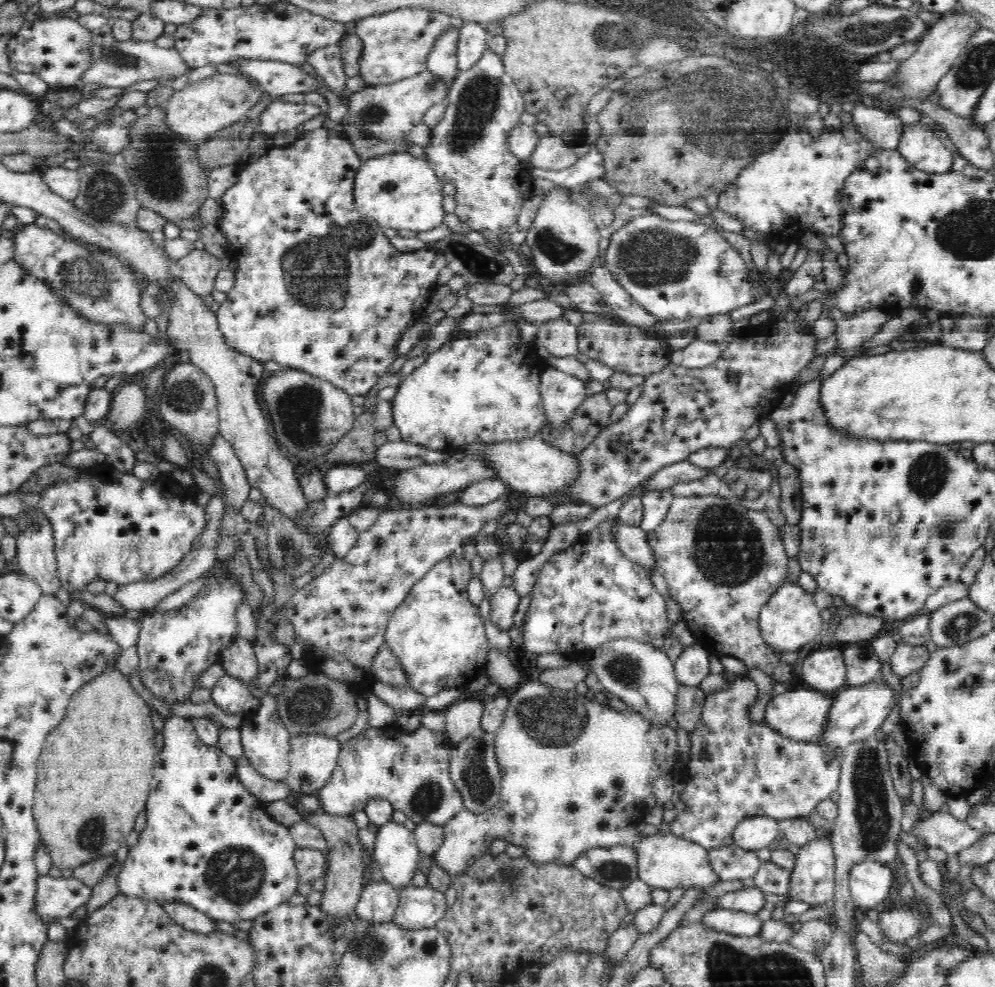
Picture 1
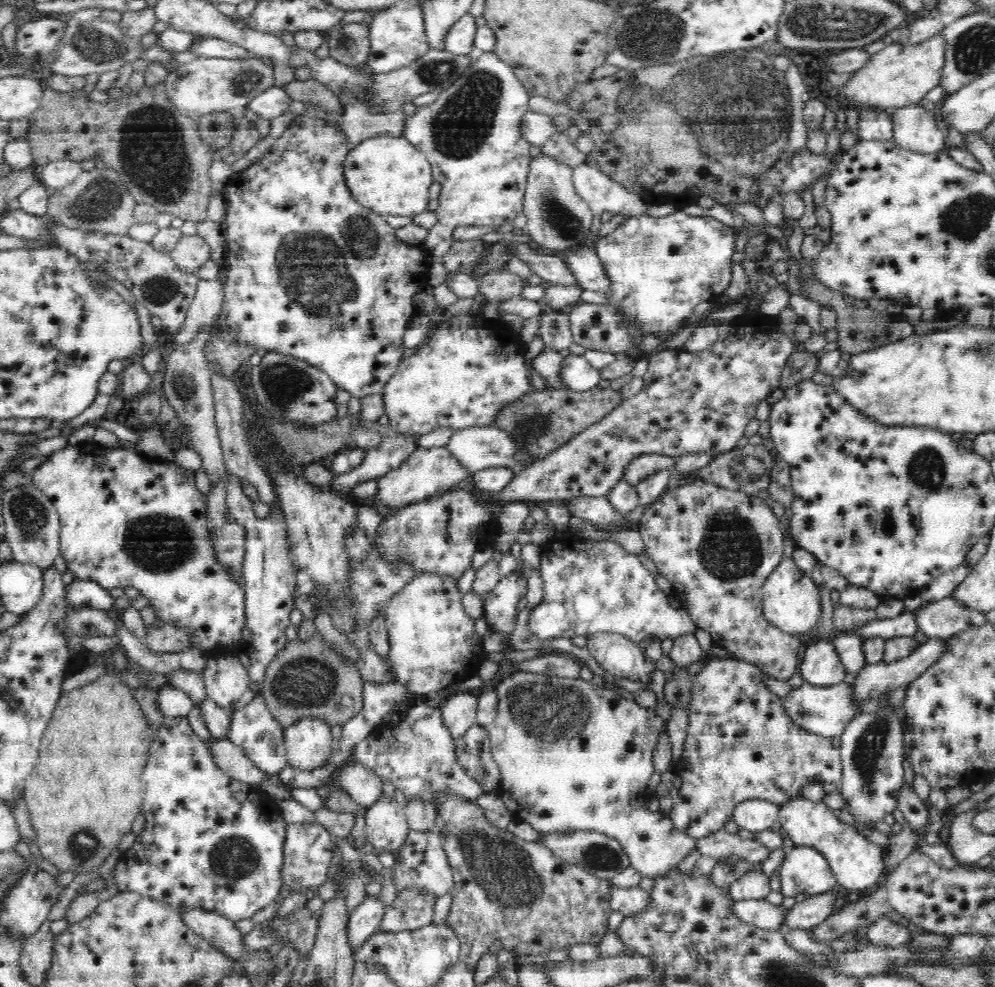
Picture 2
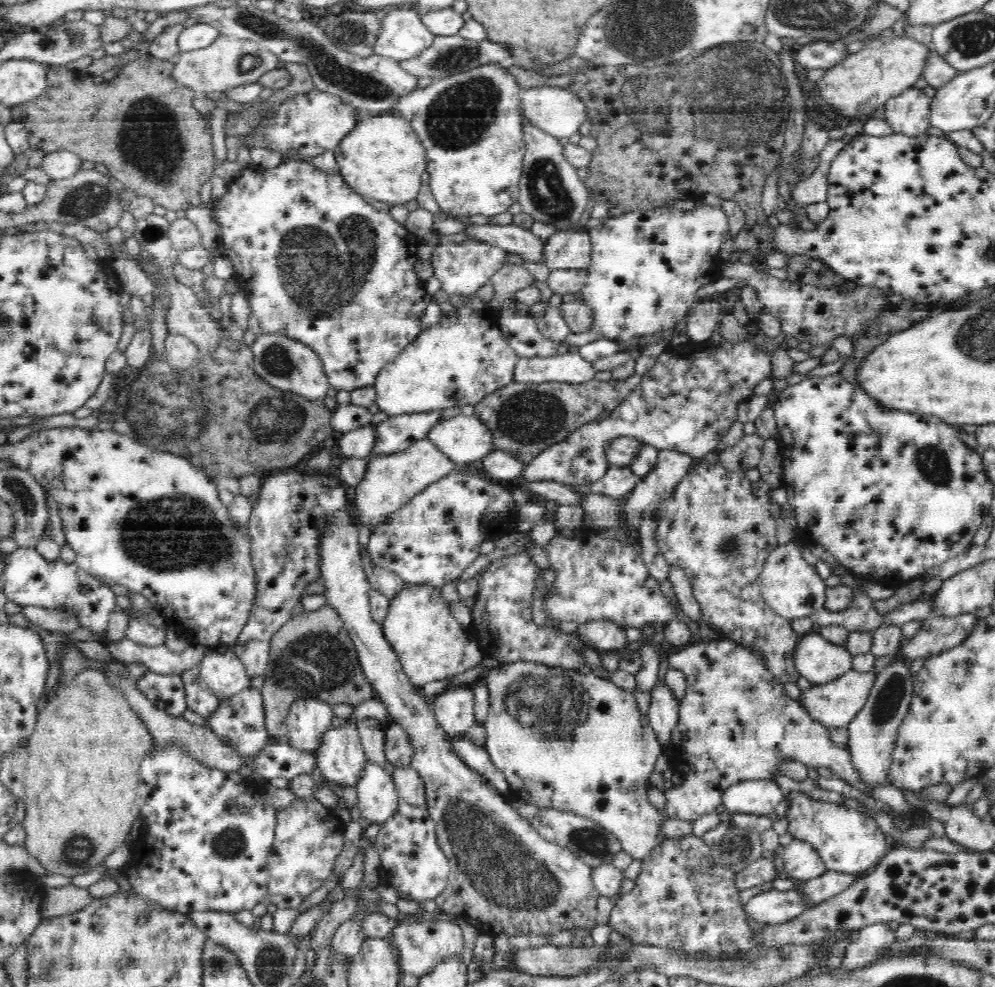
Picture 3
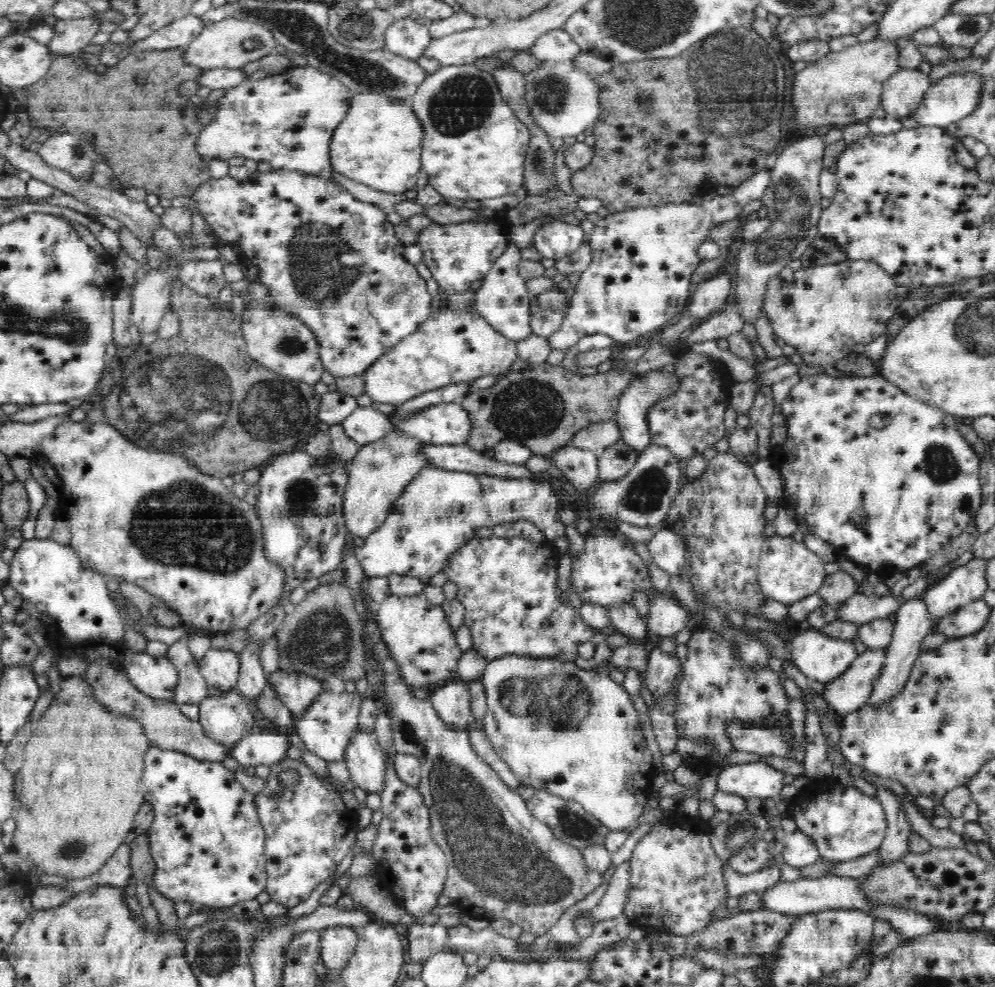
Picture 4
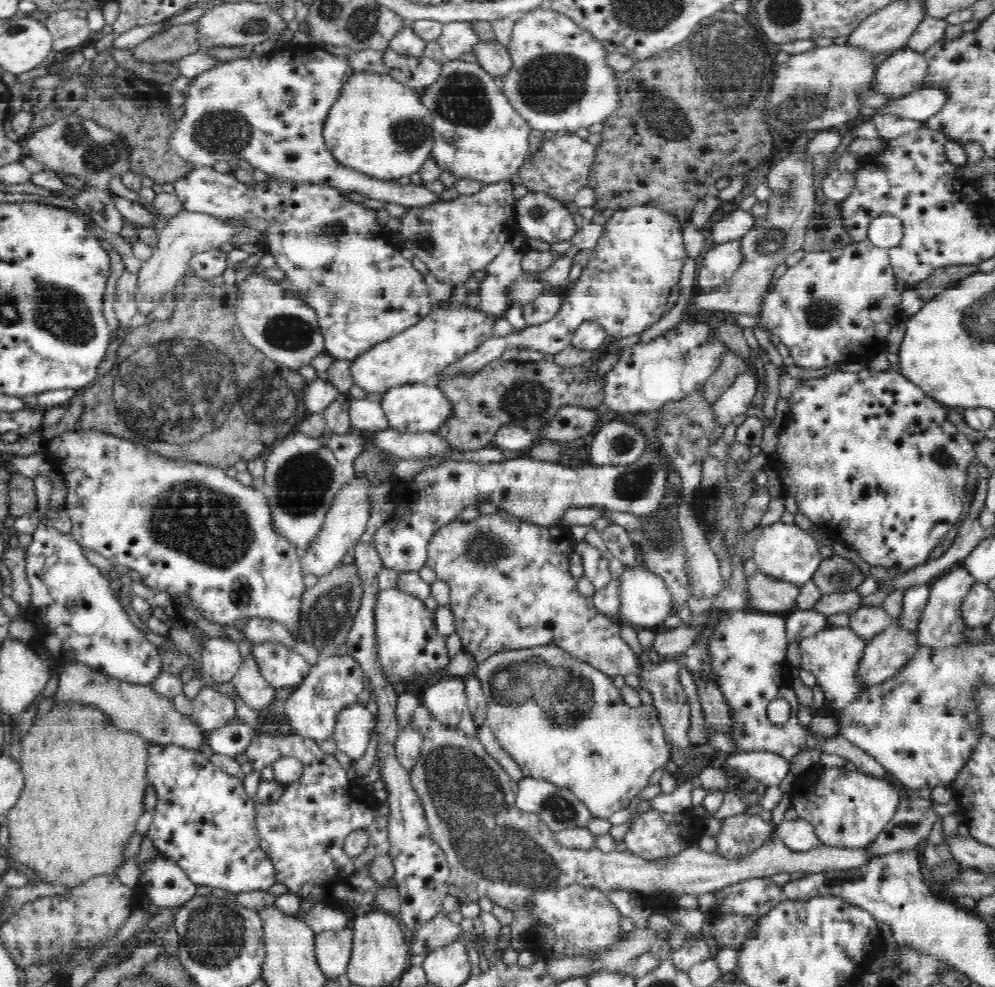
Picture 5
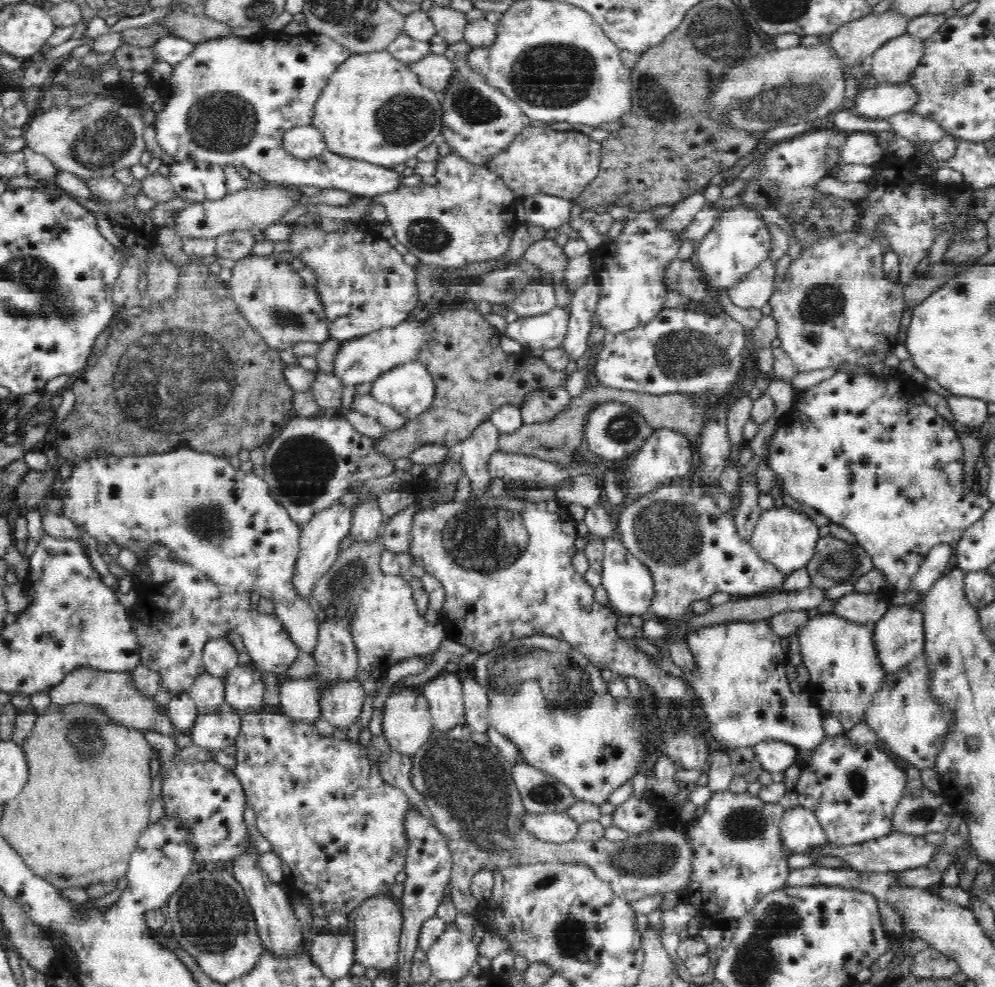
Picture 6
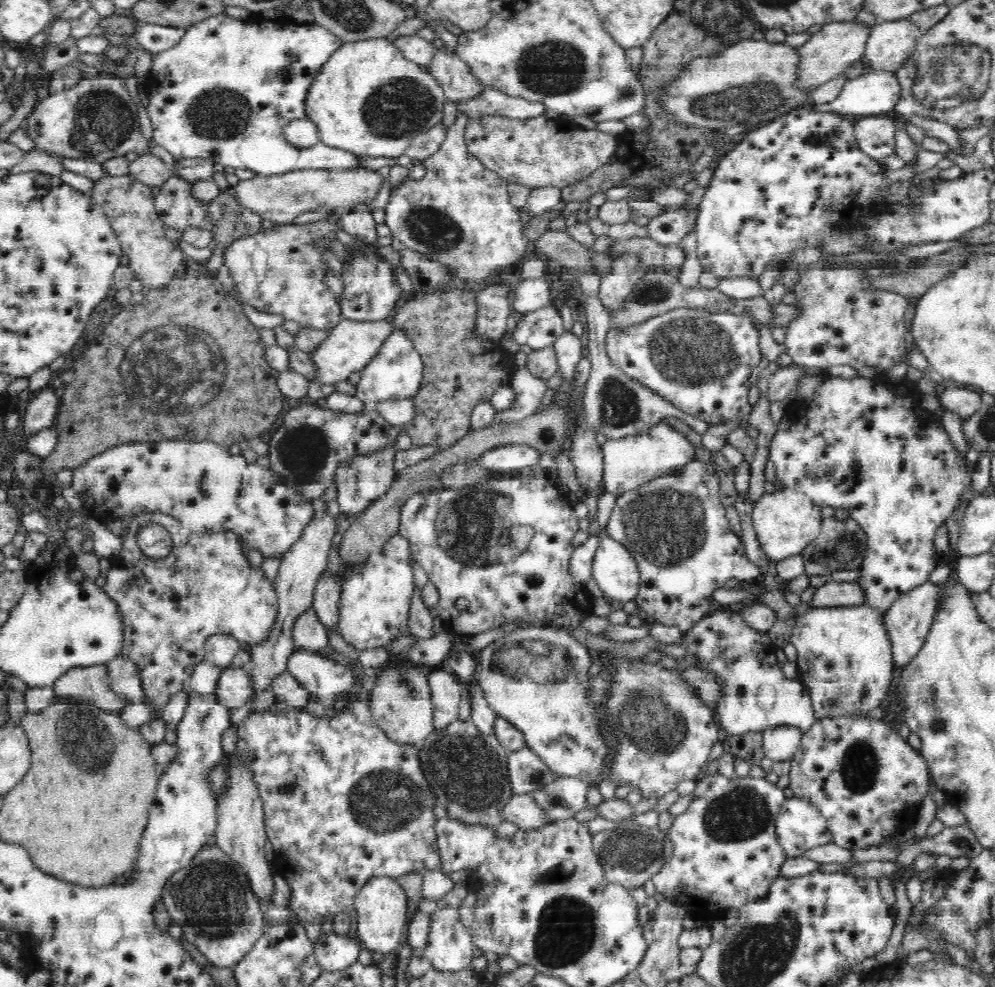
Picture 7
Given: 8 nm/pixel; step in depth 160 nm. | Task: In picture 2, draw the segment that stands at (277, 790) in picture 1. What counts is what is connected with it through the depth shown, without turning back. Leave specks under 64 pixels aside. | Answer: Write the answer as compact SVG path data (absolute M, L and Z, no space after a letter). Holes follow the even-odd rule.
M212 739L207 742L217 765L234 780L244 784L260 784L270 777L258 768L240 746L228 740Z

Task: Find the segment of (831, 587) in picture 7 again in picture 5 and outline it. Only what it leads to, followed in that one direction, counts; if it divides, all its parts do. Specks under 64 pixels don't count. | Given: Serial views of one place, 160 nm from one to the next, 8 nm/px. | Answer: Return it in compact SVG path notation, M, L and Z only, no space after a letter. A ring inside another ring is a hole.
M862 606L849 617L849 628L867 642L888 626L892 626L892 618L880 606Z

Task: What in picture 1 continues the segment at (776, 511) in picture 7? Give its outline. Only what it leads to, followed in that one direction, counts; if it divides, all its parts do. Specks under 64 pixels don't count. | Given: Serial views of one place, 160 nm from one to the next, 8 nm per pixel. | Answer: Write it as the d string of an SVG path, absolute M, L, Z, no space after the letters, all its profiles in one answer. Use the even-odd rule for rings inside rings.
M789 579L779 586L774 597L768 599L767 605L760 610L759 626L766 646L772 648L777 655L783 652L799 651L804 646L810 646L818 636L823 626L821 610L814 604L813 594L807 592L799 583Z

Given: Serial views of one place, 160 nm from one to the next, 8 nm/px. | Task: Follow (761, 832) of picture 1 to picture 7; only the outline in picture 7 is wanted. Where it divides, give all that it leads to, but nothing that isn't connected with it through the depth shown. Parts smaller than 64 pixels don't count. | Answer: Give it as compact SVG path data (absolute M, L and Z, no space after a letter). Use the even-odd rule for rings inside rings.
M790 726L768 729L763 734L765 756L773 761L790 760L800 747L803 737L798 728Z

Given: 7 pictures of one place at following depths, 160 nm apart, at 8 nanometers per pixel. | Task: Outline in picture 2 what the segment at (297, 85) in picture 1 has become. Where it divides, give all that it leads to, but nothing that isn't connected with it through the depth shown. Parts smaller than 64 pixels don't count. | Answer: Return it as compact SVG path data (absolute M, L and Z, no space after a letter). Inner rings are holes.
M200 37L197 40L197 43L193 42L191 44L189 50L205 59L212 57L227 59L253 59L256 57L256 59L262 59L264 63L272 65L272 68L277 63L276 61L271 60L271 58L251 54L251 52L248 52L245 48L218 37Z

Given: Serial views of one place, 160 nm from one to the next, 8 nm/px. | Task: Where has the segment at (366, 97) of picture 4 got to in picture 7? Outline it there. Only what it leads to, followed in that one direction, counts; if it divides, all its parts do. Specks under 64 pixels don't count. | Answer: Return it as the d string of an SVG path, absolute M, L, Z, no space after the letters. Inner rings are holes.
M389 38L345 42L344 50L336 50L336 58L327 61L328 66L322 66L320 78L316 78L316 86L312 86L312 94L308 94L308 114L305 114L316 124L320 141L327 147L344 148L358 157L368 154L396 159L403 157L420 132L426 132L442 122L442 108L448 100L442 87L427 67L404 58Z

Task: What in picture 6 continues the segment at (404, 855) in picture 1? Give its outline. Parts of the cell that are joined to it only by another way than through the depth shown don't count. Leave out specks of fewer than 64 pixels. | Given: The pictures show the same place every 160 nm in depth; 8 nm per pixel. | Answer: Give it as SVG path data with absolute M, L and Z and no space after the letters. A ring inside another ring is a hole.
M346 680L340 684L326 687L321 694L320 706L321 714L334 728L345 728L348 732L348 727L360 720L360 712L362 712L362 704L364 698L367 697L366 692L362 689L362 685L358 680Z

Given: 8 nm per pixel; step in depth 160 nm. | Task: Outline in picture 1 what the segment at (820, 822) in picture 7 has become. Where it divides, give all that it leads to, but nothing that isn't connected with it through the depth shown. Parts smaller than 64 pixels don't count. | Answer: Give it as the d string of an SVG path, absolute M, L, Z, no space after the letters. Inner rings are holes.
M830 833L820 835L816 839L813 839L812 842L800 847L791 871L791 886L787 890L788 898L786 898L786 901L780 901L772 906L771 919L778 921L783 920L783 906L787 902L790 902L790 900L807 902L810 906L822 904L828 902L828 900L834 900L836 888L835 854Z

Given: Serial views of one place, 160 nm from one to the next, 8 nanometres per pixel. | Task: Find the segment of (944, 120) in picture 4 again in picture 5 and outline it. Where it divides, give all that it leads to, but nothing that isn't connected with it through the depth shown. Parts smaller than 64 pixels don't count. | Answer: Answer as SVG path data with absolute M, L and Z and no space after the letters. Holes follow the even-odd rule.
M924 86L914 93L900 97L899 100L889 100L886 105L875 109L875 115L890 114L904 119L926 122L934 114L940 114L946 102L947 92L939 88Z

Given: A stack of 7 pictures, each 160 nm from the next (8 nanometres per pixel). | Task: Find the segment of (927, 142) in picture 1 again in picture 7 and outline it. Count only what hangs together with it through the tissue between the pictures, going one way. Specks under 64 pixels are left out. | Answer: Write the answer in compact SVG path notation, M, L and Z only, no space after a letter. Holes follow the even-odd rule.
M908 18L877 22L872 26L867 42L865 65L876 72L899 72L904 60L914 52L916 41L922 33Z

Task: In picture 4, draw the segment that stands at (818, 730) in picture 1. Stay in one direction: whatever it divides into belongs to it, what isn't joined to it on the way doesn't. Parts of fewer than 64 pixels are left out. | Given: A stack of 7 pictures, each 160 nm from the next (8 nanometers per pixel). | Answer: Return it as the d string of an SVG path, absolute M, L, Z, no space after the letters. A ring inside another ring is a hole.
M866 649L838 679L826 684L822 696L832 712L844 718L868 703L884 669L886 649Z

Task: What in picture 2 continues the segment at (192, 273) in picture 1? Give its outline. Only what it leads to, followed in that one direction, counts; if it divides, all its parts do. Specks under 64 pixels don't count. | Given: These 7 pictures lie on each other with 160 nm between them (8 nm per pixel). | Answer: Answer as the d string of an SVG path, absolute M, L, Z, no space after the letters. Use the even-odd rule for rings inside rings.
M182 235L178 244L173 248L172 252L169 253L174 263L183 271L188 273L194 273L197 276L197 271L200 270L200 266L203 266L210 260L210 249L206 244L206 241L200 235Z

